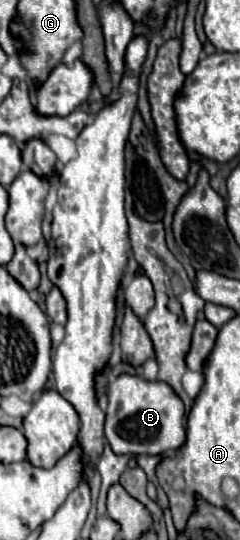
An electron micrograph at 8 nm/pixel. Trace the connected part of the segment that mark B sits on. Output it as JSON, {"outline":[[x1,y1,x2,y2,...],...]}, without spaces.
{"outline":[[121,374,107,386,105,438,115,454,165,454,185,442,185,408,165,382,147,382,139,376]]}

